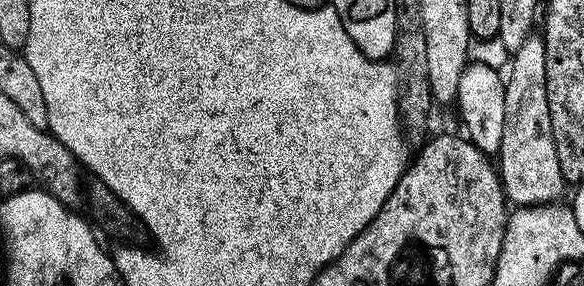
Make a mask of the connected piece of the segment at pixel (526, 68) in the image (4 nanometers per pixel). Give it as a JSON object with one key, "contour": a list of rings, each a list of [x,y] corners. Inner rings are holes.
{"contour":[[[533,33],[512,56],[512,72],[507,72],[506,125],[502,129],[502,145],[498,152],[498,170],[504,182],[509,204],[532,207],[555,204],[566,190],[562,169],[558,169],[558,153],[554,149],[554,133],[550,125],[550,105],[546,101],[546,49],[544,40]]]}

